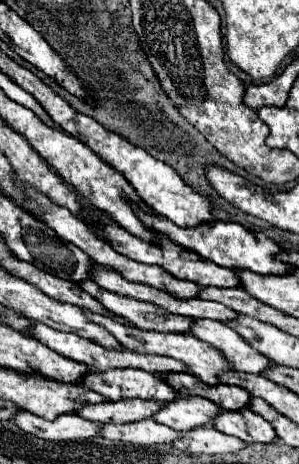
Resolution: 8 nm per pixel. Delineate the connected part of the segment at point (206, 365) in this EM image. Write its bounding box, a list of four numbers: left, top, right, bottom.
[83,311,229,385]

